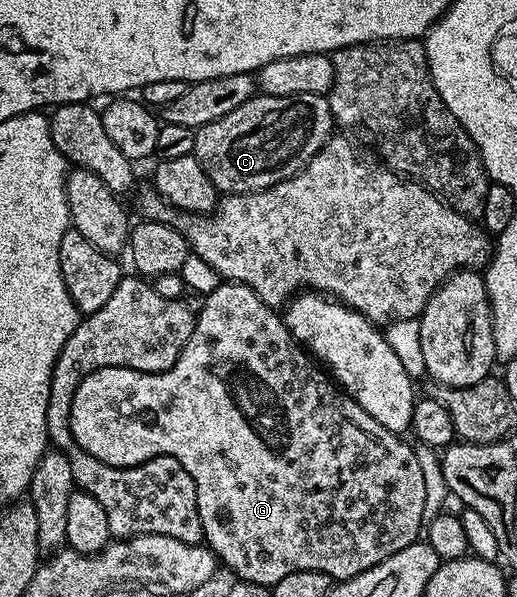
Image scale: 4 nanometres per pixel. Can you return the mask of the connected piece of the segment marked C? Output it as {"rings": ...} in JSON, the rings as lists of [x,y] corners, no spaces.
{"rings":[[[319,94],[254,95],[239,110],[196,129],[193,155],[218,193],[261,192],[303,170],[334,131],[329,101]]]}

